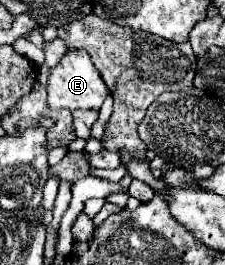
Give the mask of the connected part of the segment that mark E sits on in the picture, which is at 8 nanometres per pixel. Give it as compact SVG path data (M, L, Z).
M69 50L65 54L65 58L51 70L47 94L49 94L49 104L55 110L61 110L61 108L67 108L71 112L75 112L75 110L101 110L105 98L109 96L109 88L101 80L101 76L99 76L95 64L91 62L91 58L87 56L87 52Z

